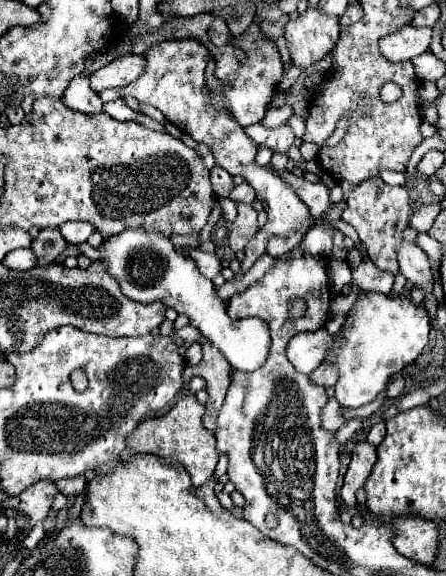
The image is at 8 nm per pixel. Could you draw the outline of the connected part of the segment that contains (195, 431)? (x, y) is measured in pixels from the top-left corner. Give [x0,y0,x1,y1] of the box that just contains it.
[121,396,219,486]

